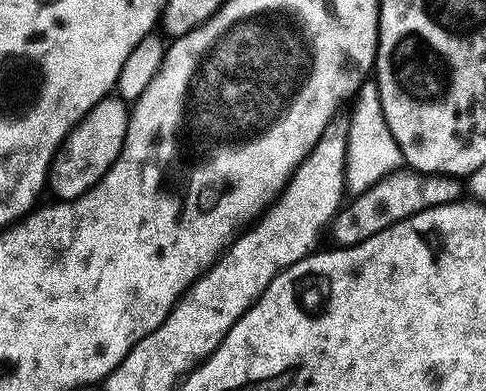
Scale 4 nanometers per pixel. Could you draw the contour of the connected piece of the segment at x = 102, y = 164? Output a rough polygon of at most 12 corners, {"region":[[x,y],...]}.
{"region":[[106,96],[57,149],[53,198],[73,202],[115,164],[130,107]]}

